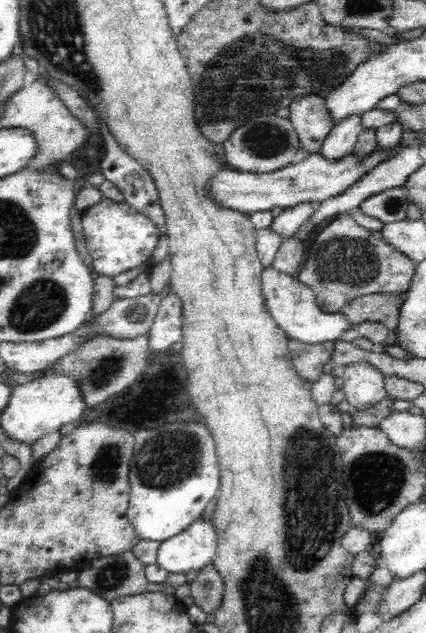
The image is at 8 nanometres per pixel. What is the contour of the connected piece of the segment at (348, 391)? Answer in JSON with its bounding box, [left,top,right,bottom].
[343,362,386,412]

